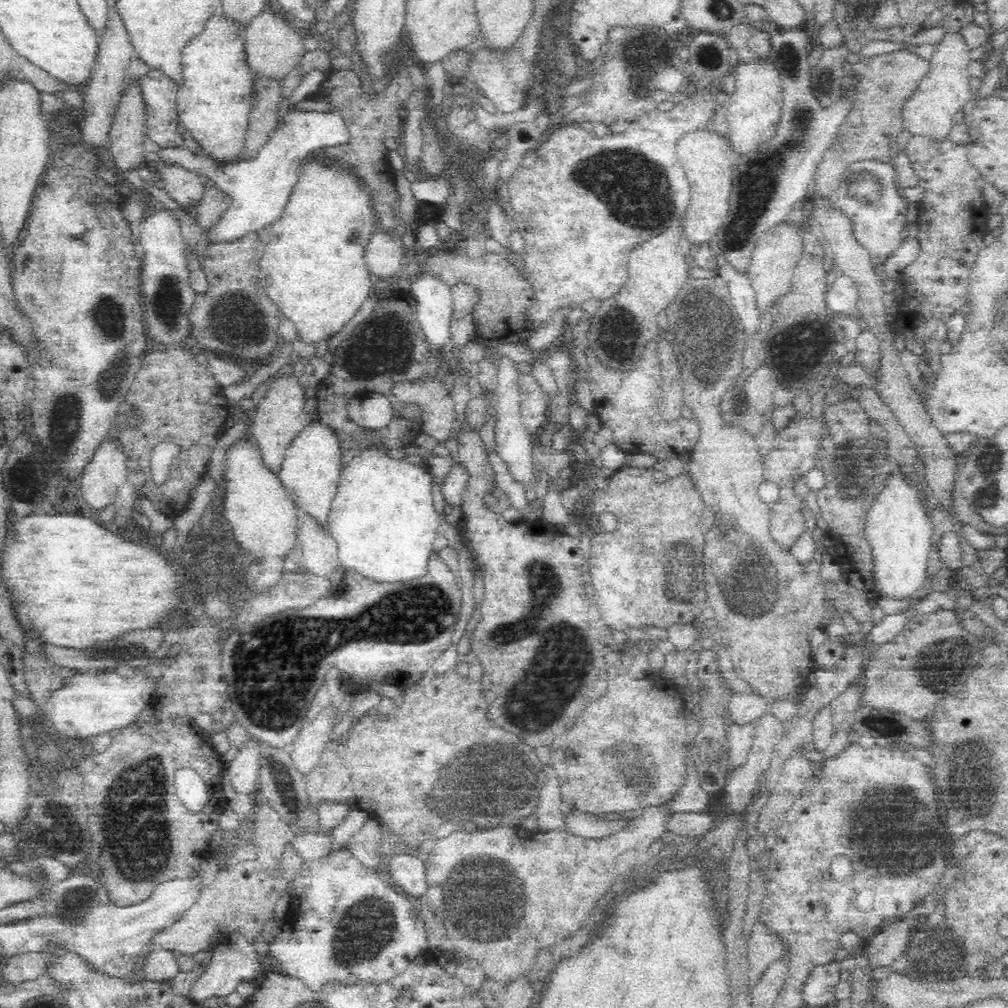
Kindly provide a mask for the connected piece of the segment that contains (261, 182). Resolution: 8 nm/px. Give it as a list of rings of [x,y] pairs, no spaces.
[[[300,104],[283,107],[277,125],[271,131],[266,142],[258,150],[252,161],[227,162],[213,158],[208,154],[192,153],[180,147],[156,148],[160,155],[160,163],[182,164],[189,170],[195,170],[204,178],[210,177],[218,187],[228,193],[231,198],[229,207],[216,220],[214,226],[207,229],[210,241],[232,240],[248,231],[264,233],[270,224],[286,206],[288,196],[297,183],[301,165],[316,149],[348,144],[350,131],[346,119],[332,110],[318,112],[300,108]]]

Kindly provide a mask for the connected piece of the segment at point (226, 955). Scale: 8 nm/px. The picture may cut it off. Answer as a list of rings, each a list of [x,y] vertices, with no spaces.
[[[241,936],[230,938],[230,942],[220,944],[212,954],[211,961],[202,976],[196,978],[196,982],[190,988],[189,999],[200,1004],[202,1000],[208,998],[226,999],[228,994],[235,992],[241,980],[254,979],[260,974],[260,964],[253,946],[250,946]]]

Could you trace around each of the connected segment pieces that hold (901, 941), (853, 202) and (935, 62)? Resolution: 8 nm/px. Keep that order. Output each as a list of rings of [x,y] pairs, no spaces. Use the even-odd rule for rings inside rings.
[[[904,920],[896,924],[886,924],[880,932],[864,941],[863,949],[869,960],[868,966],[872,969],[890,967],[894,960],[904,957],[908,948],[906,942],[912,933],[913,929]]]
[[[872,159],[850,162],[842,172],[838,186],[828,198],[828,202],[835,212],[840,212],[839,216],[846,217],[853,225],[851,237],[869,251],[872,262],[884,262],[890,252],[898,248],[901,238],[908,235],[906,214],[910,203],[904,198],[896,183],[896,170],[891,161],[882,162]],[[871,179],[877,180],[880,184],[878,198],[858,198],[854,190],[856,184]]]
[[[946,32],[942,36],[942,40],[934,48],[934,56],[928,57],[928,69],[925,75],[920,78],[914,92],[904,100],[904,106],[900,110],[902,124],[908,132],[927,138],[943,137],[952,128],[952,123],[958,114],[971,105],[973,93],[970,88],[971,74],[968,70],[971,61],[970,52],[960,32]]]

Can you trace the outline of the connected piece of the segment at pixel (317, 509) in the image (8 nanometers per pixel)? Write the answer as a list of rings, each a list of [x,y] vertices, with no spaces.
[[[317,414],[314,420],[306,423],[292,438],[286,447],[283,461],[277,472],[286,490],[294,489],[301,500],[301,515],[312,514],[324,524],[329,514],[330,504],[337,492],[342,470],[342,439],[336,433],[334,425],[326,423],[323,414]]]

